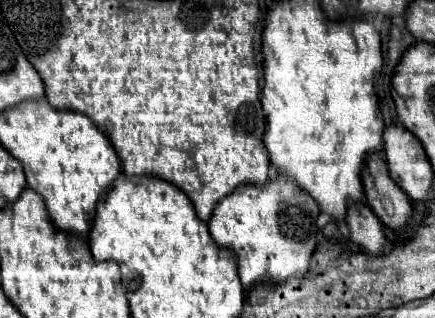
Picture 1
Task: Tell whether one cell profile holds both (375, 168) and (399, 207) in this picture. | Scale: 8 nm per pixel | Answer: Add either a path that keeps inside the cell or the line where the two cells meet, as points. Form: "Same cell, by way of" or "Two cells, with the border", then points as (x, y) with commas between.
Same cell, by way of (386, 188)

